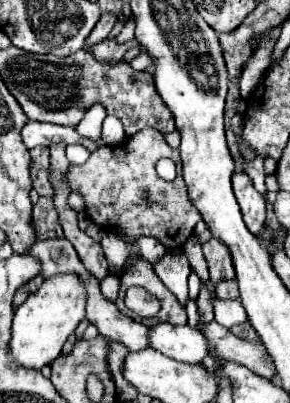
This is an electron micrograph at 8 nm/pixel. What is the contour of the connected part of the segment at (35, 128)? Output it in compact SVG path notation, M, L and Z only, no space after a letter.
M26 121L24 129L22 129L22 139L24 139L24 145L28 149L36 147L36 145L52 145L52 143L58 143L58 141L64 141L64 143L78 143L78 145L84 145L90 153L100 149L100 145L106 145L102 139L98 141L90 141L90 139L84 139L76 133L74 127L58 127L58 125L52 125L52 123L40 123L40 121Z

